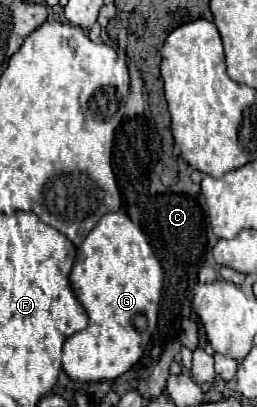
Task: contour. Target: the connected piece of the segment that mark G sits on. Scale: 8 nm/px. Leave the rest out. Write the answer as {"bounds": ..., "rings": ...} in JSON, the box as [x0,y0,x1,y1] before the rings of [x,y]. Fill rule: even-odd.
{"bounds":[63,213,163,383],"rings":[[[107,213],[77,249],[69,283],[85,307],[89,323],[63,343],[63,371],[79,383],[113,381],[143,355],[157,323],[163,269],[145,231],[127,213]]]}

